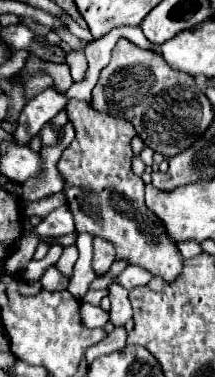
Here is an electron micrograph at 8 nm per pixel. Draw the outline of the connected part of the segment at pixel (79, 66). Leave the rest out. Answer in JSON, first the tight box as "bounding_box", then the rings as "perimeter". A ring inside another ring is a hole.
{"bounding_box":[66,51,88,81],"perimeter":[[[78,51],[78,53],[68,53],[66,55],[68,59],[68,65],[70,65],[70,71],[72,71],[72,79],[74,81],[82,81],[86,77],[86,69],[88,69],[88,63],[84,59],[84,53]]]}

